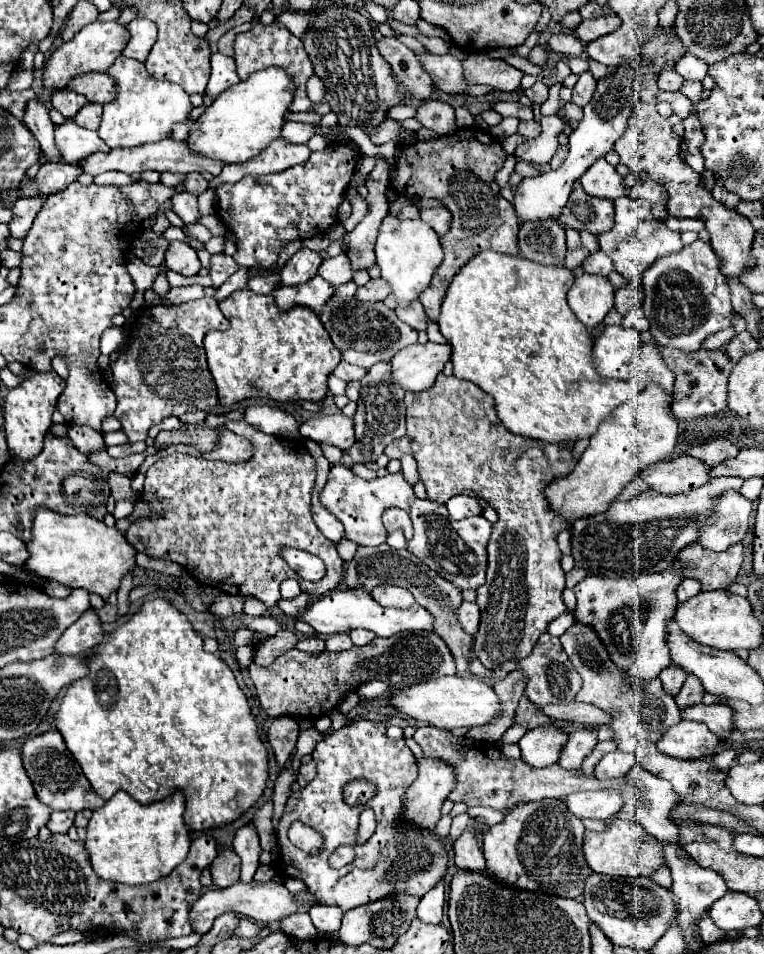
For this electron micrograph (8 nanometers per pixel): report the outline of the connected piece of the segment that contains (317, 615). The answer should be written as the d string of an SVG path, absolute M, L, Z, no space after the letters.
M334 590L334 592L326 594L324 598L320 598L318 602L314 602L310 608L306 608L296 618L308 622L320 634L350 632L354 628L372 630L376 636L384 636L384 638L388 638L392 634L398 634L402 630L434 632L434 616L430 616L430 612L426 608L422 608L420 604L414 604L412 608L406 608L406 610L402 610L402 608L400 610L398 608L384 608L378 602L374 602L370 594L366 594L362 590Z

